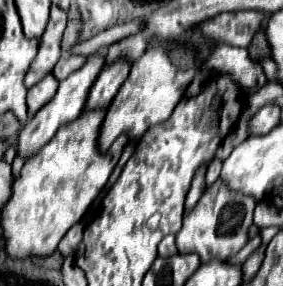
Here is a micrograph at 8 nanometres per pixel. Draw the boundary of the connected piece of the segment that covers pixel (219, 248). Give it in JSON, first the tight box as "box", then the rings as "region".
{"box":[175,180,257,262],"region":[[[217,180],[213,186],[205,188],[199,202],[183,214],[183,226],[179,234],[175,236],[175,246],[179,254],[197,252],[201,256],[201,262],[209,262],[213,258],[229,260],[233,254],[237,254],[243,244],[249,240],[247,228],[253,224],[253,210],[257,200],[253,196],[243,196],[241,192],[231,192],[223,180]]]}

